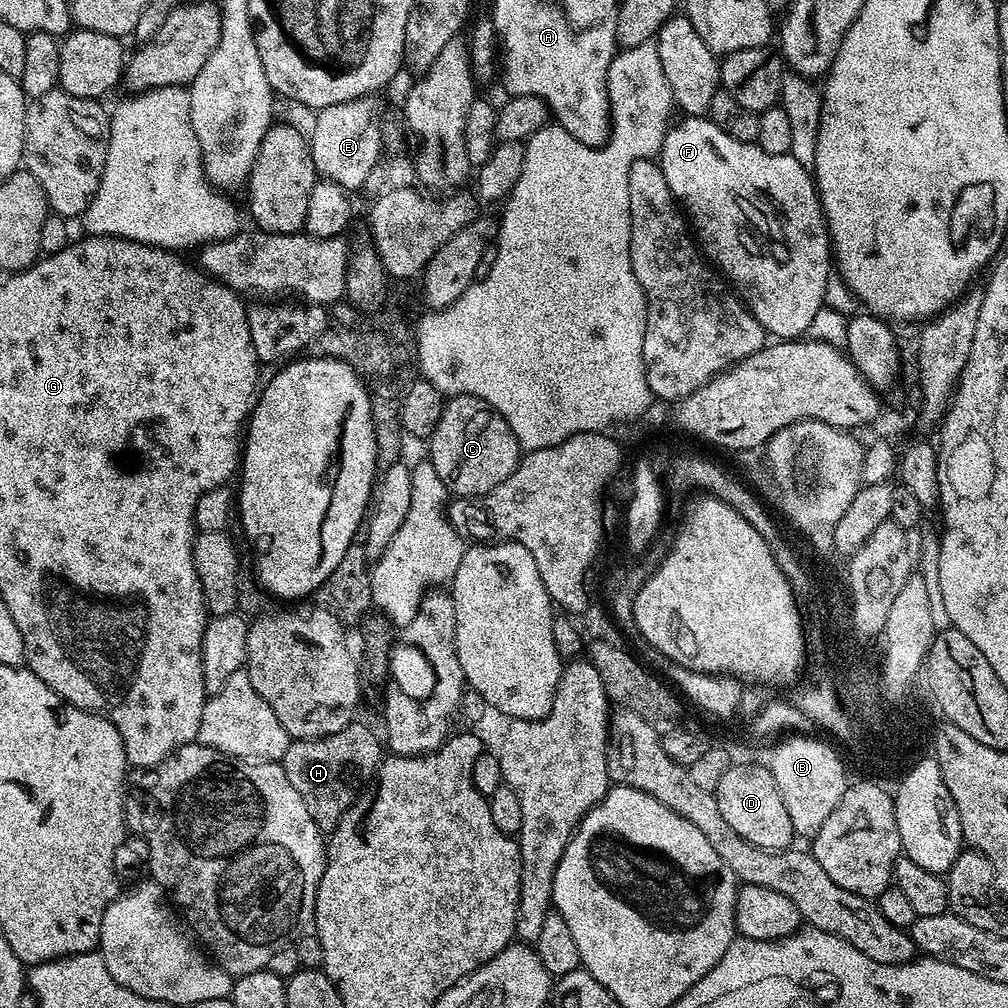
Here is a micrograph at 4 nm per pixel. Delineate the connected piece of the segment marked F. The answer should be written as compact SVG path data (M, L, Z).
M688 116L682 120L684 121L681 124L673 123L669 127L658 153L658 163L662 174L666 174L666 186L670 186L677 201L683 205L690 217L695 239L702 245L703 255L721 273L724 271L728 275L727 283L744 301L744 307L754 314L754 318L758 318L758 322L764 327L764 331L769 337L775 338L777 341L803 337L810 322L814 319L814 314L817 314L818 310L824 306L827 276L834 272L834 253L828 239L828 223L824 220L824 207L820 205L820 194L816 190L813 173L807 167L800 165L792 155L766 154L766 150L762 150L756 143L747 144L738 142L738 138L730 138L730 134L726 134L726 130L722 130L714 121L704 116Z

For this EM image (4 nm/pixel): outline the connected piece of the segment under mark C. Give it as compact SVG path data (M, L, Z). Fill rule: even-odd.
M453 396L443 405L441 417L438 418L432 435L427 437L426 444L428 444L427 463L434 466L434 474L442 478L449 493L456 498L484 497L490 490L494 490L494 486L498 486L498 482L506 482L506 478L514 474L522 455L518 438L514 438L504 416L495 412L486 402L482 402L482 398L473 396Z

